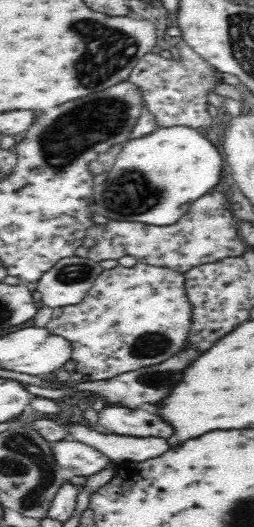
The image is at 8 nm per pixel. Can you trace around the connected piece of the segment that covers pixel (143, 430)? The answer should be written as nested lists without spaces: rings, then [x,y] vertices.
[[[120,405],[104,408],[98,422],[108,429],[109,433],[122,436],[170,438],[174,432],[172,426],[162,422],[156,414],[138,408],[120,408]]]

